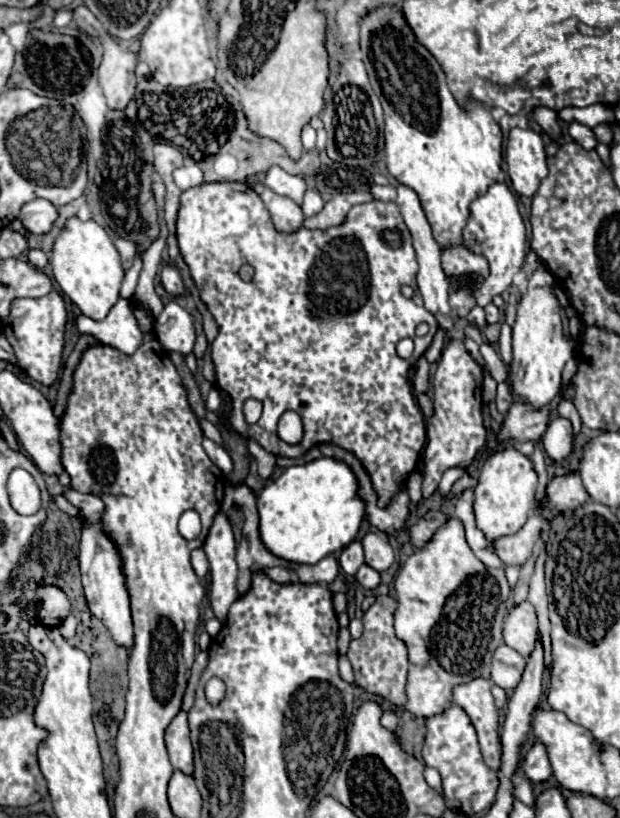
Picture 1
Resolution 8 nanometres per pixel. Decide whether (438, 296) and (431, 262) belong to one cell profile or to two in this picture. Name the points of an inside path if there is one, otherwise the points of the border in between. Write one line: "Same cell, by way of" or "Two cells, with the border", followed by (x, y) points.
Same cell, by way of (440, 295)

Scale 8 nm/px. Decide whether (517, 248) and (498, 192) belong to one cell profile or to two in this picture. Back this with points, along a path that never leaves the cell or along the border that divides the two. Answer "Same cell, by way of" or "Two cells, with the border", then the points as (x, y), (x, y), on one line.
Same cell, by way of (509, 220)

